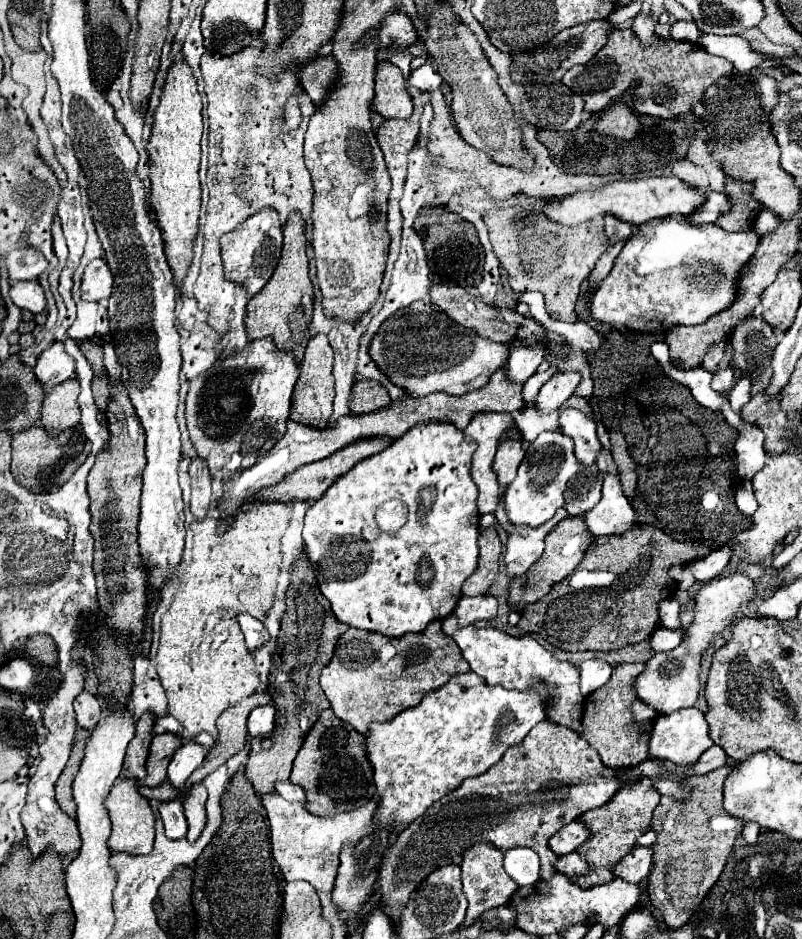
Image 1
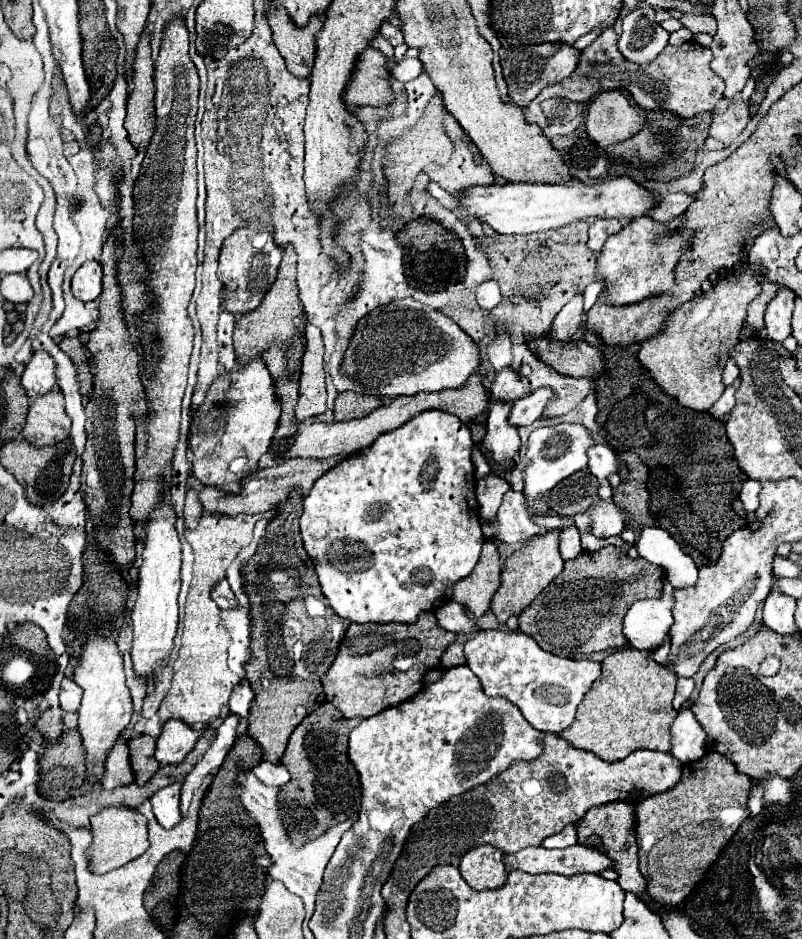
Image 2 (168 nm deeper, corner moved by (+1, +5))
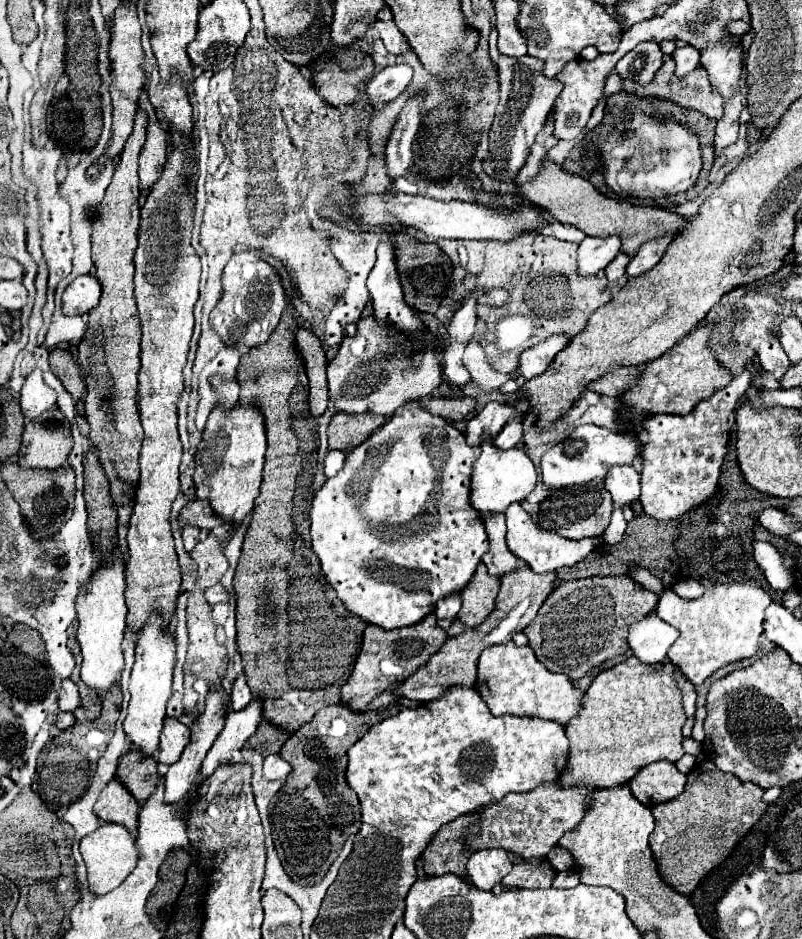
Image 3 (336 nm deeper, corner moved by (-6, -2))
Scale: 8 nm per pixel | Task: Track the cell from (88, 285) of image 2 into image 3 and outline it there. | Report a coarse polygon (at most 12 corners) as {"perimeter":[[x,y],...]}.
{"perimeter":[[77,276],[63,294],[63,312],[87,314],[99,304],[101,282]]}

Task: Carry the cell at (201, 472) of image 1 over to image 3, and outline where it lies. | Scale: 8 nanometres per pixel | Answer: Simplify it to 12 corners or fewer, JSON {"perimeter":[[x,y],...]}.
{"perimeter":[[185,526],[183,542],[185,550],[199,542],[199,528]]}

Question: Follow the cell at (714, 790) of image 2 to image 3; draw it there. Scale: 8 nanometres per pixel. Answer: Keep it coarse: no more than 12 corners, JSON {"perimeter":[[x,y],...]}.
{"perimeter":[[697,762],[653,806],[665,884],[691,896],[763,816],[757,784]]}

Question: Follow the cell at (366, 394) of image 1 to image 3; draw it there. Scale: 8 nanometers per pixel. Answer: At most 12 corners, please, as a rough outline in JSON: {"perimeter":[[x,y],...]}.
{"perimeter":[[337,412],[327,428],[331,450],[353,450],[385,418]]}

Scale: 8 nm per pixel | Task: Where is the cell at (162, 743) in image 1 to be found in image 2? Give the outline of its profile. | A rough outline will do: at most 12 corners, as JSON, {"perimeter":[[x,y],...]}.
{"perimeter":[[156,737],[128,741],[134,783],[156,773]]}

